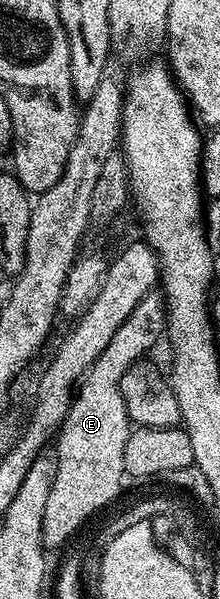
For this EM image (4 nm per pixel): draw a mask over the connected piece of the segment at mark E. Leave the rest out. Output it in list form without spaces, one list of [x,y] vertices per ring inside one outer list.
[[[157,291],[149,292],[136,310],[124,318],[124,326],[112,334],[112,342],[96,358],[76,388],[76,395],[59,427],[56,446],[55,470],[52,488],[45,503],[42,540],[45,547],[60,546],[89,516],[94,516],[105,504],[110,504],[122,492],[124,481],[124,446],[132,431],[121,396],[121,379],[131,366],[143,359],[149,348],[163,343],[167,335],[166,302]]]

